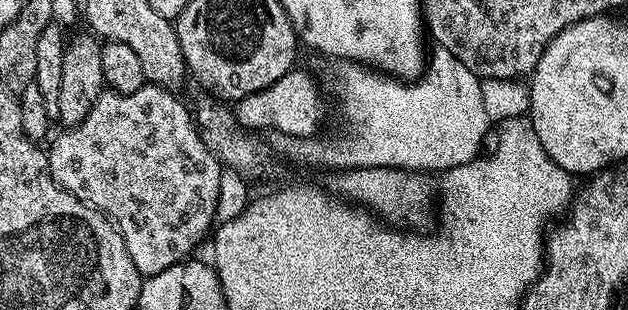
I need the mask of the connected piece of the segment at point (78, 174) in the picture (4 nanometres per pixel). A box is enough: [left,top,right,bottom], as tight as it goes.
[46,84,224,276]

